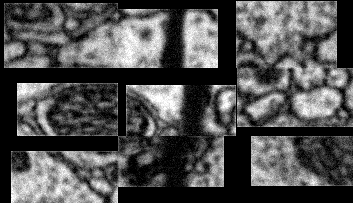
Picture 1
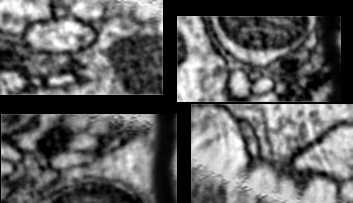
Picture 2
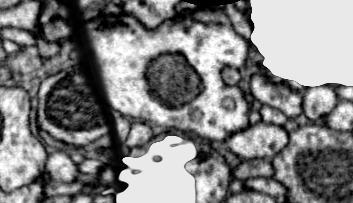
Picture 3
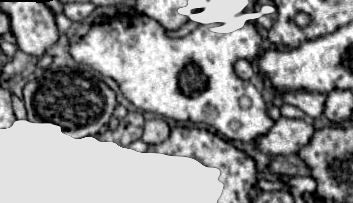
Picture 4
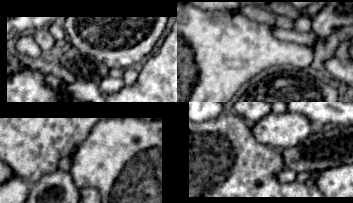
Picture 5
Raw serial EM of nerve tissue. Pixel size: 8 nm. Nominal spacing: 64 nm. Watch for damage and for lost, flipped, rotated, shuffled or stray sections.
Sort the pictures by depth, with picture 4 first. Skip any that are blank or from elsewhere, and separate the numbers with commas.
4, 3, 2, 5, 1

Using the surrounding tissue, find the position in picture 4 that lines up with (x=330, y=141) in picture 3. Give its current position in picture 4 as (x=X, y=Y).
(x=348, y=137)

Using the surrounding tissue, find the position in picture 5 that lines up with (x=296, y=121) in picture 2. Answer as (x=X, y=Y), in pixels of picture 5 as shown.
(x=23, y=136)

